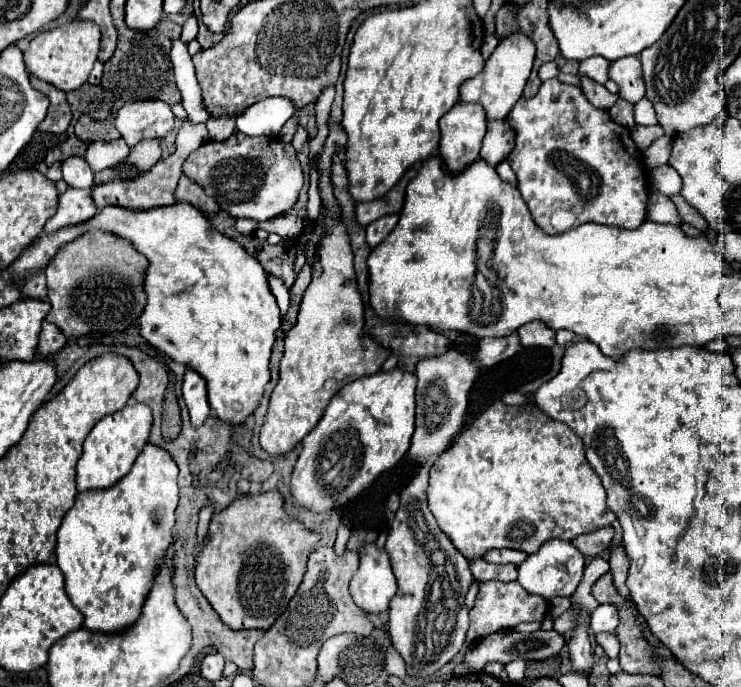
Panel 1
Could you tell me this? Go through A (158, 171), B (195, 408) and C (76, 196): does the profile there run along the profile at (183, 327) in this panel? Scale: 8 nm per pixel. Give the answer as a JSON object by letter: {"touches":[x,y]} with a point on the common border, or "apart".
{"A":{"touches":[136,210]},"B":{"touches":[205,384]},"C":{"touches":[70,226]}}

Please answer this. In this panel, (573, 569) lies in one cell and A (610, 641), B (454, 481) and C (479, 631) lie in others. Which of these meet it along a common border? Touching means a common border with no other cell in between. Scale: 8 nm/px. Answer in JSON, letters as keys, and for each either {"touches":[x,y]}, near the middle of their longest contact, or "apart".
{"A":"apart","B":{"touches":[549,540]},"C":{"touches":[531,593]}}

